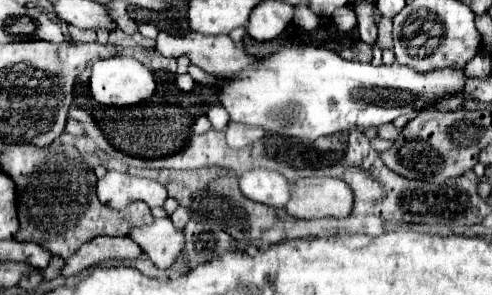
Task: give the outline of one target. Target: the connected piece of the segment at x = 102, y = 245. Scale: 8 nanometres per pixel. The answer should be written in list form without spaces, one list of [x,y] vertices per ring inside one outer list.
[[[98,236],[92,238],[90,242],[82,244],[80,250],[76,250],[64,264],[62,268],[62,276],[74,276],[80,270],[100,264],[104,260],[114,260],[114,258],[142,258],[142,250],[136,242],[132,242],[130,238],[122,236],[122,238],[110,238],[110,236]]]

